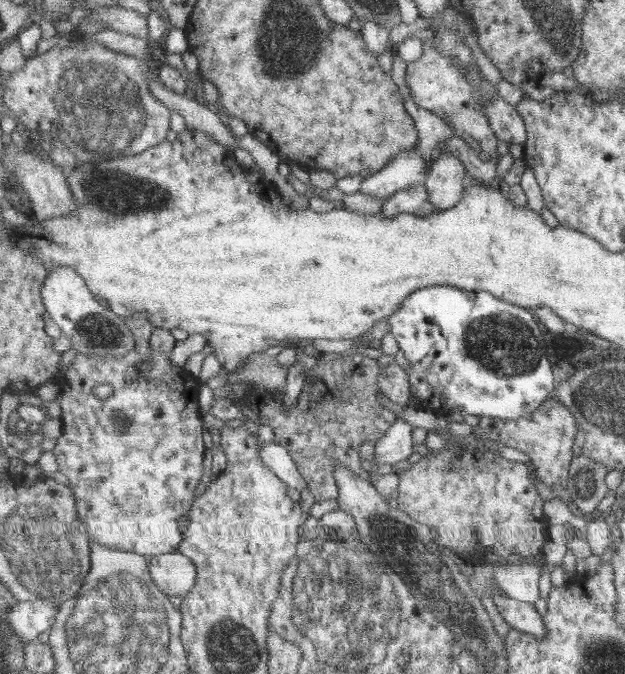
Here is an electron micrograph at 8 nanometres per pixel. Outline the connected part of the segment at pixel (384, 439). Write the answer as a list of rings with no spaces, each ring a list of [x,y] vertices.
[[[398,420],[375,444],[374,460],[379,466],[393,465],[397,461],[408,460],[413,452],[413,426],[405,420]]]

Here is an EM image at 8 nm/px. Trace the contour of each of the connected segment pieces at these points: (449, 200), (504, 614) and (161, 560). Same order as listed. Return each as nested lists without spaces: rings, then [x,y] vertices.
[[[439,152],[424,182],[435,212],[441,213],[459,205],[465,194],[465,174],[461,159],[448,152]]]
[[[491,588],[491,599],[498,614],[512,629],[530,633],[537,639],[545,639],[549,635],[544,618],[533,604],[505,596],[503,590],[499,592],[497,588]]]
[[[171,551],[154,555],[149,560],[156,585],[167,595],[186,598],[195,588],[198,567],[187,555]]]

